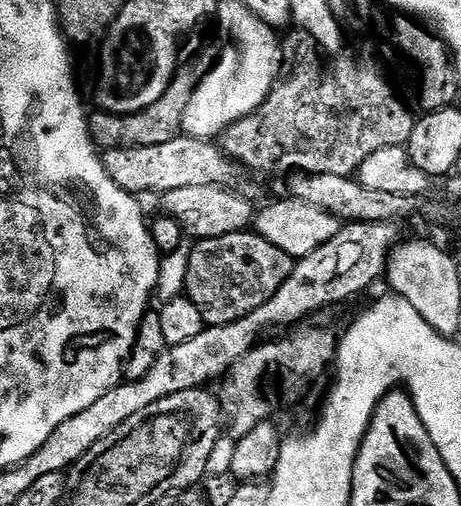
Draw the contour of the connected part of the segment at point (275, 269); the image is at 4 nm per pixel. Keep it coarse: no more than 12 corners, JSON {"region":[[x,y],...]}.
{"region":[[254,230],[191,246],[184,292],[208,326],[278,294],[293,257]]}

